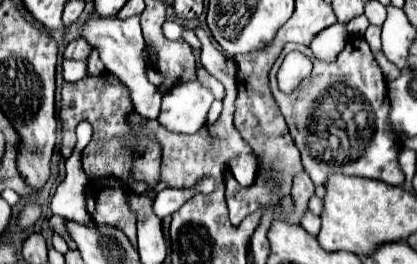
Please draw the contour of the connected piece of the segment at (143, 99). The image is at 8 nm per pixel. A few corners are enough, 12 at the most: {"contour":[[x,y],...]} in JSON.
{"contour":[[139,16],[95,18],[83,38],[127,86],[133,110],[157,118],[161,92],[141,60]]}

